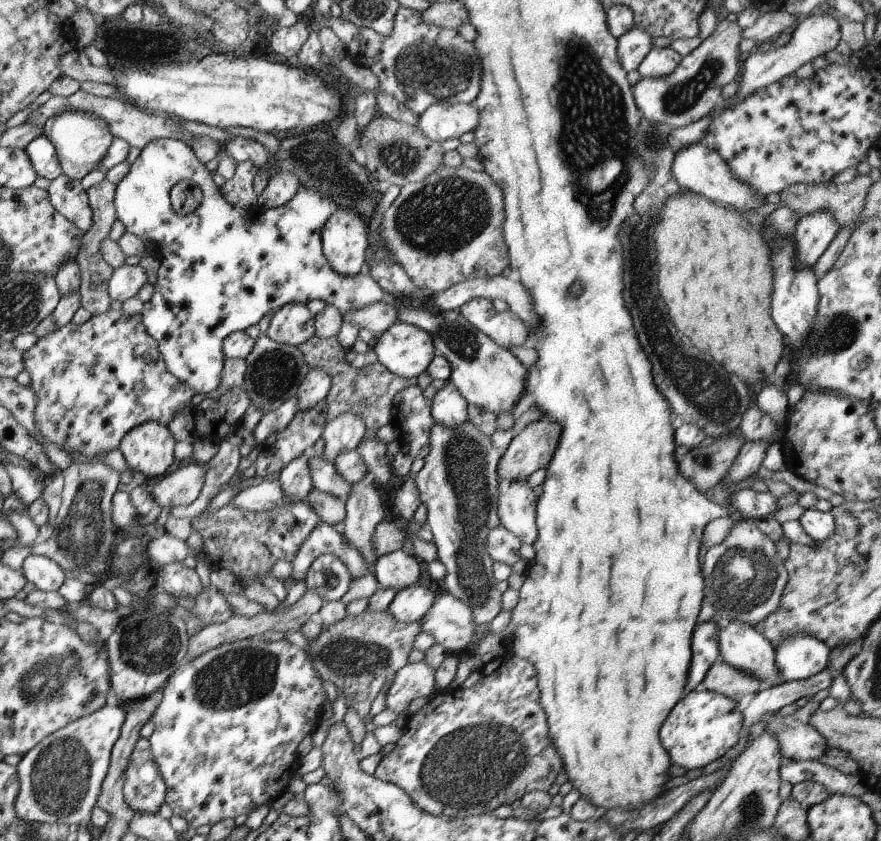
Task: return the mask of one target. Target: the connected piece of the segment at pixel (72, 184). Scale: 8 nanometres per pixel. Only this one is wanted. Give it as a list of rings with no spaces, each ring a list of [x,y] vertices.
[[[61,174],[50,180],[46,192],[55,212],[59,212],[83,233],[91,228],[92,212],[80,180]]]

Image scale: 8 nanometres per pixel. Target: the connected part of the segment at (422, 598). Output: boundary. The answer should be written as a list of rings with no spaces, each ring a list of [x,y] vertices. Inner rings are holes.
[[[417,584],[406,586],[395,592],[395,596],[387,606],[387,612],[393,616],[395,622],[410,623],[419,621],[419,618],[429,610],[433,604],[436,592],[431,592]]]

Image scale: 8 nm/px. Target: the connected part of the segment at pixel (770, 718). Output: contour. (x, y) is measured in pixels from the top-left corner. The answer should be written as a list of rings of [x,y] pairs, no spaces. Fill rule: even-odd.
[[[765,714],[765,732],[773,734],[781,758],[787,760],[817,760],[823,756],[827,741],[809,724],[793,718],[792,715]]]

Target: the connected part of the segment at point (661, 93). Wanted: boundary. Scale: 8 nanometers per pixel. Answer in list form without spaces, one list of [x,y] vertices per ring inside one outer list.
[[[723,18],[707,38],[686,56],[681,57],[681,62],[671,74],[661,78],[641,77],[637,84],[631,87],[640,116],[655,124],[671,126],[673,129],[683,128],[707,116],[715,106],[721,104],[721,88],[740,75],[740,33],[741,29],[735,21],[729,22]]]

